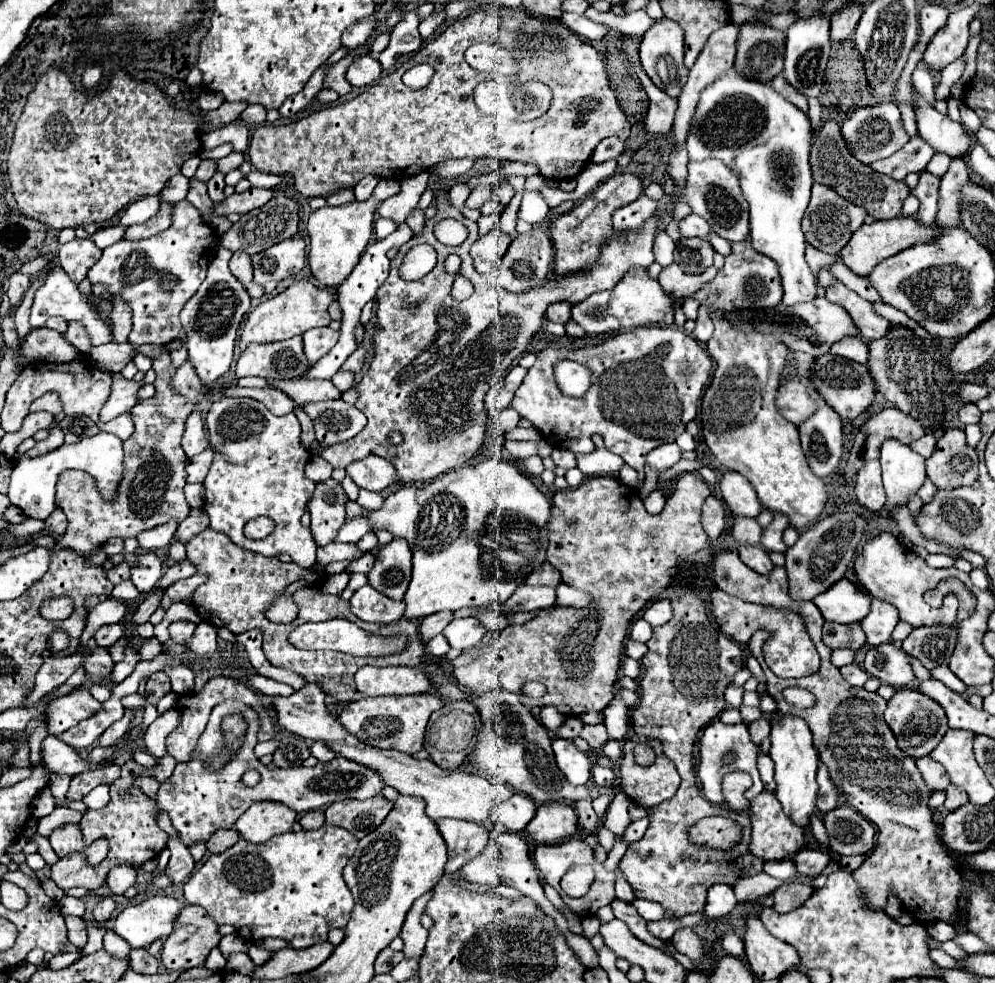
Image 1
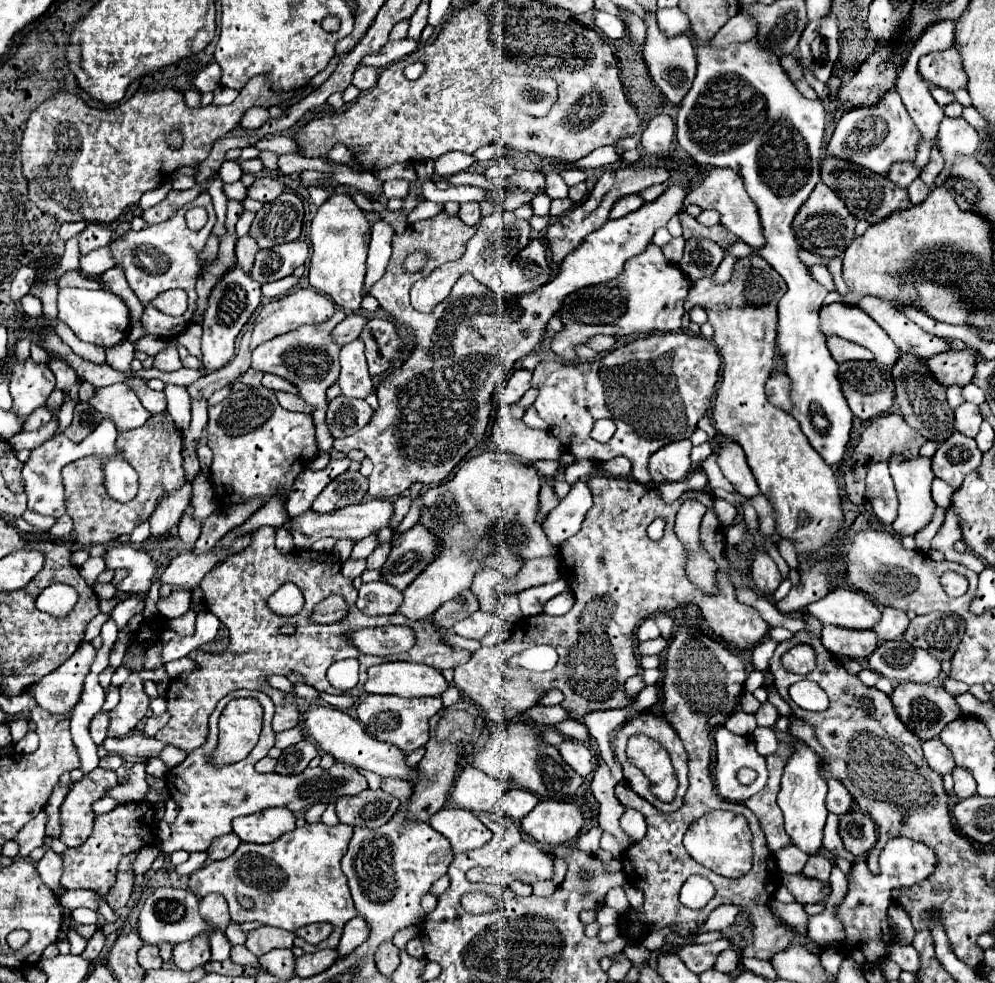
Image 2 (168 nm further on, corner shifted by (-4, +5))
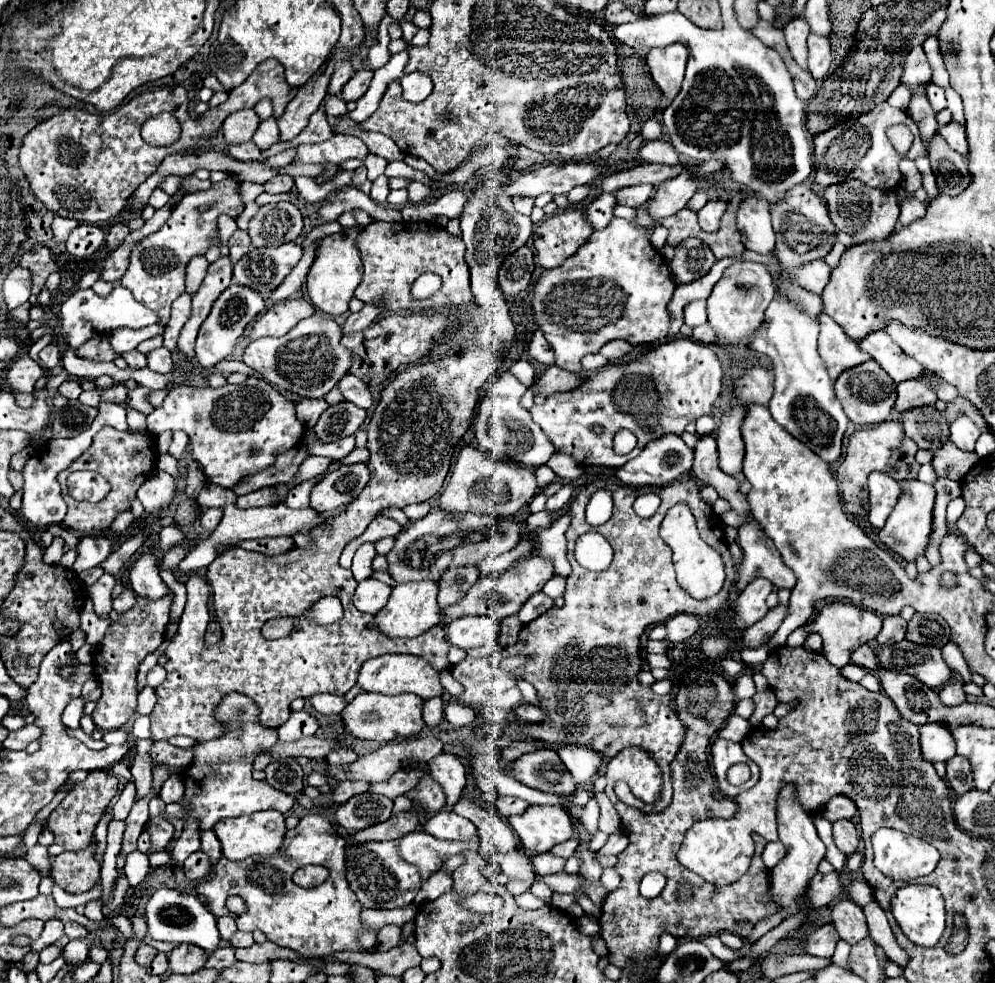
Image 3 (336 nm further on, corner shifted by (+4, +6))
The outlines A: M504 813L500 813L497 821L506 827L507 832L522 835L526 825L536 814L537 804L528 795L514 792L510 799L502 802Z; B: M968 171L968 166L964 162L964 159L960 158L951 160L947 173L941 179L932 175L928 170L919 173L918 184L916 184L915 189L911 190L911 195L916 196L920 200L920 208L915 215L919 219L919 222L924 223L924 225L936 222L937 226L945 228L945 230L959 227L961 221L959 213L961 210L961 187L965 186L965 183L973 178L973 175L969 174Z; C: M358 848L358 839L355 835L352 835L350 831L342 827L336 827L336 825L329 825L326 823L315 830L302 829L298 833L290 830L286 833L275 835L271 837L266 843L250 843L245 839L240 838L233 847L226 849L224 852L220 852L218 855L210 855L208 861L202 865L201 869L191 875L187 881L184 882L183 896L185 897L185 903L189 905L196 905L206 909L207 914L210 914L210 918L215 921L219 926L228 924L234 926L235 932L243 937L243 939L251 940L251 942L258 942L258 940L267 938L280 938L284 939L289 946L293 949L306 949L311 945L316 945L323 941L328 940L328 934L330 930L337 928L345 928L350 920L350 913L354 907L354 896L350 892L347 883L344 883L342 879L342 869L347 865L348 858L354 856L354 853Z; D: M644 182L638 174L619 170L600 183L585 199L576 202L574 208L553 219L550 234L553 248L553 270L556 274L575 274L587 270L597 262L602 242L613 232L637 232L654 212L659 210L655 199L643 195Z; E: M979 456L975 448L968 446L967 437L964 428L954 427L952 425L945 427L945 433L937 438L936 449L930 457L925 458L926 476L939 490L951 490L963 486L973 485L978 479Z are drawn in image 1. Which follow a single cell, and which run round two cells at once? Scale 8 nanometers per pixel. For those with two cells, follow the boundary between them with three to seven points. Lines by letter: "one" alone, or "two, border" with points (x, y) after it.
A: one
B: two, border (940, 179), (938, 182), (935, 221)
C: one
D: two, border (642, 194), (620, 206), (610, 216), (610, 223), (614, 231)
E: one

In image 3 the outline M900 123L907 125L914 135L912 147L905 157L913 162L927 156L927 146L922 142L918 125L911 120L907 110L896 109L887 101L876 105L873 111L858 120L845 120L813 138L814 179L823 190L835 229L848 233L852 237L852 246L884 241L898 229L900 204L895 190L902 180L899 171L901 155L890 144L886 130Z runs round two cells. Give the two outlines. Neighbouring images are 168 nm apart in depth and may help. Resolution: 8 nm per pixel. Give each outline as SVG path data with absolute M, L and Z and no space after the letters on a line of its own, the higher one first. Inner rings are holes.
M884 101L876 105L870 113L858 117L858 120L845 120L845 123L814 136L813 168L816 183L823 189L830 187L830 185L854 179L873 189L895 191L900 187L902 180L899 171L901 155L890 144L886 136L886 130L891 125L900 123L907 125L912 135L914 135L912 147L905 157L913 162L922 158L922 156L927 156L927 146L922 142L918 125L915 125L914 121L911 120L907 110L896 109L890 106L887 101Z
M854 179L830 185L822 190L835 229L848 233L852 237L852 246L884 241L898 229L900 204L895 191L873 189Z

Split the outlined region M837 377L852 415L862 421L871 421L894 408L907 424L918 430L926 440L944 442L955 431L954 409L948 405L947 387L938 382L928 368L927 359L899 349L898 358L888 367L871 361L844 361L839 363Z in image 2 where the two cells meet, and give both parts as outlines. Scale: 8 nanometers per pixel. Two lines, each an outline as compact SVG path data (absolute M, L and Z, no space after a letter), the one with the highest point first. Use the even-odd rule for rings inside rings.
M899 349L898 358L891 366L894 383L895 408L907 424L918 430L926 440L944 442L955 431L954 409L948 405L947 387L938 382L928 368L927 359Z
M844 361L839 363L837 377L841 382L841 389L852 415L862 421L871 421L881 414L891 413L895 408L894 383L891 367L871 361Z

